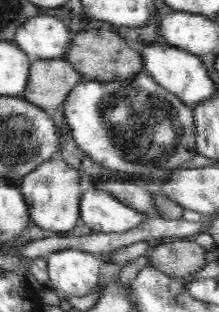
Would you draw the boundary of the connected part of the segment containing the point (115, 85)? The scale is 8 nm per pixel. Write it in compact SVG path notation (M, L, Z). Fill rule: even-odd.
M145 70L119 81L91 81L82 78L81 83L77 83L67 95L62 109L79 148L96 163L124 175L139 175L152 168L179 169L185 161L190 161L198 154L193 108L161 87Z

